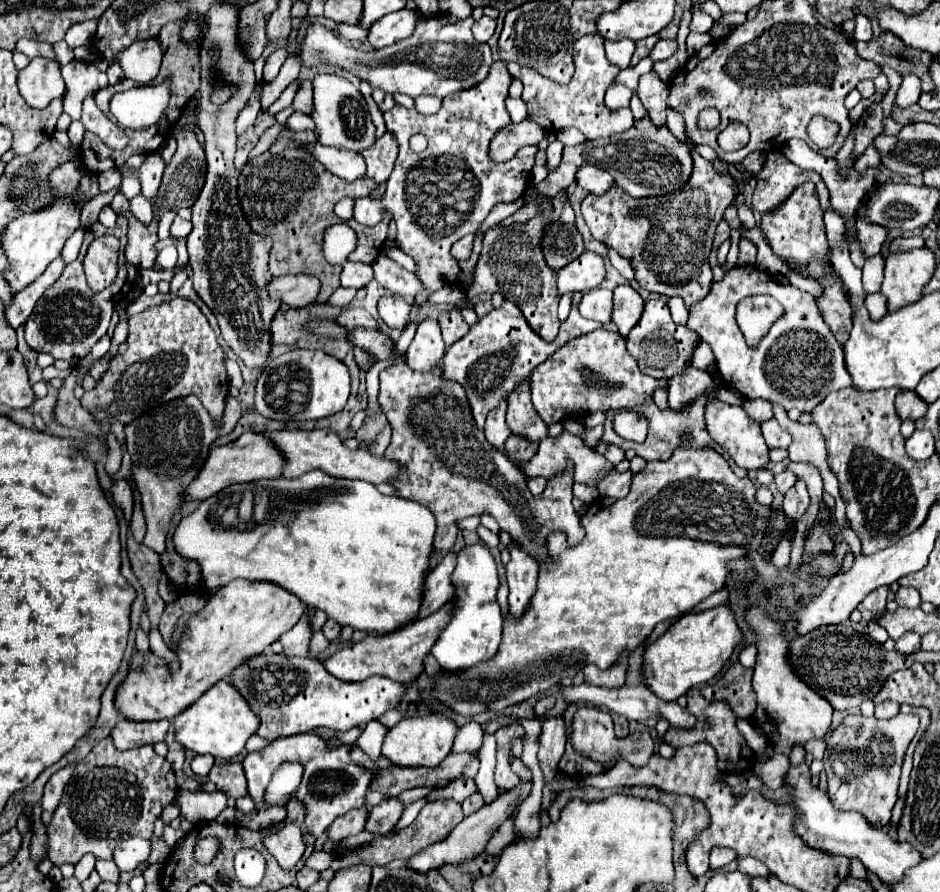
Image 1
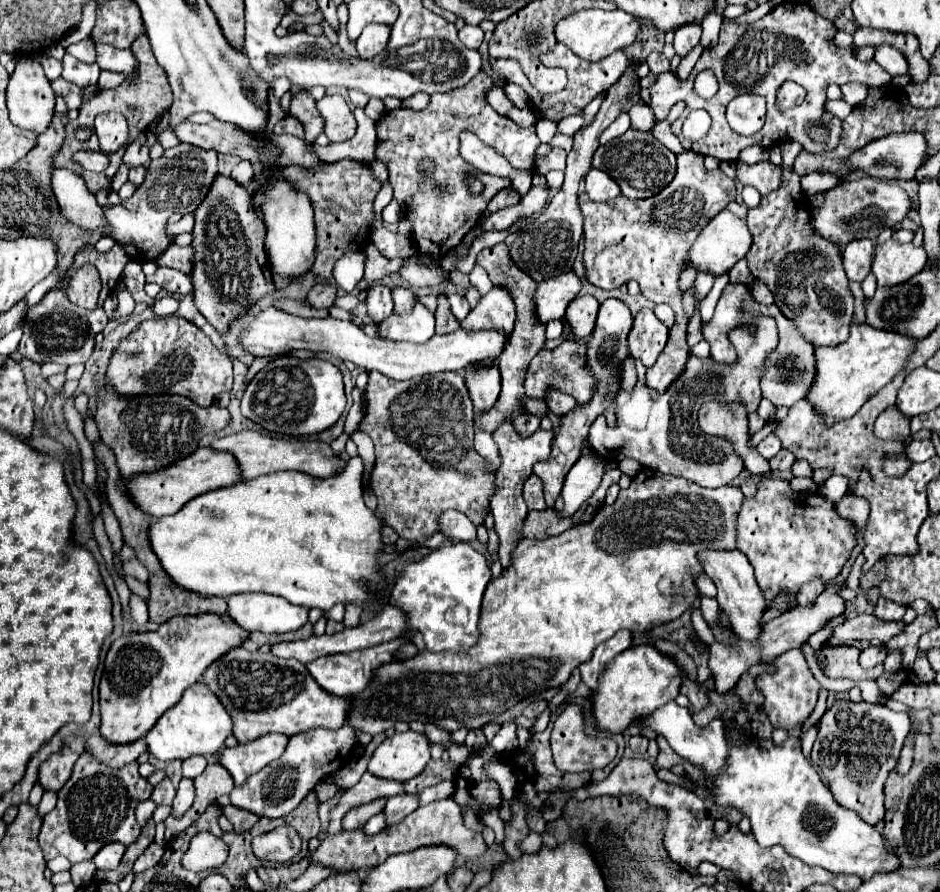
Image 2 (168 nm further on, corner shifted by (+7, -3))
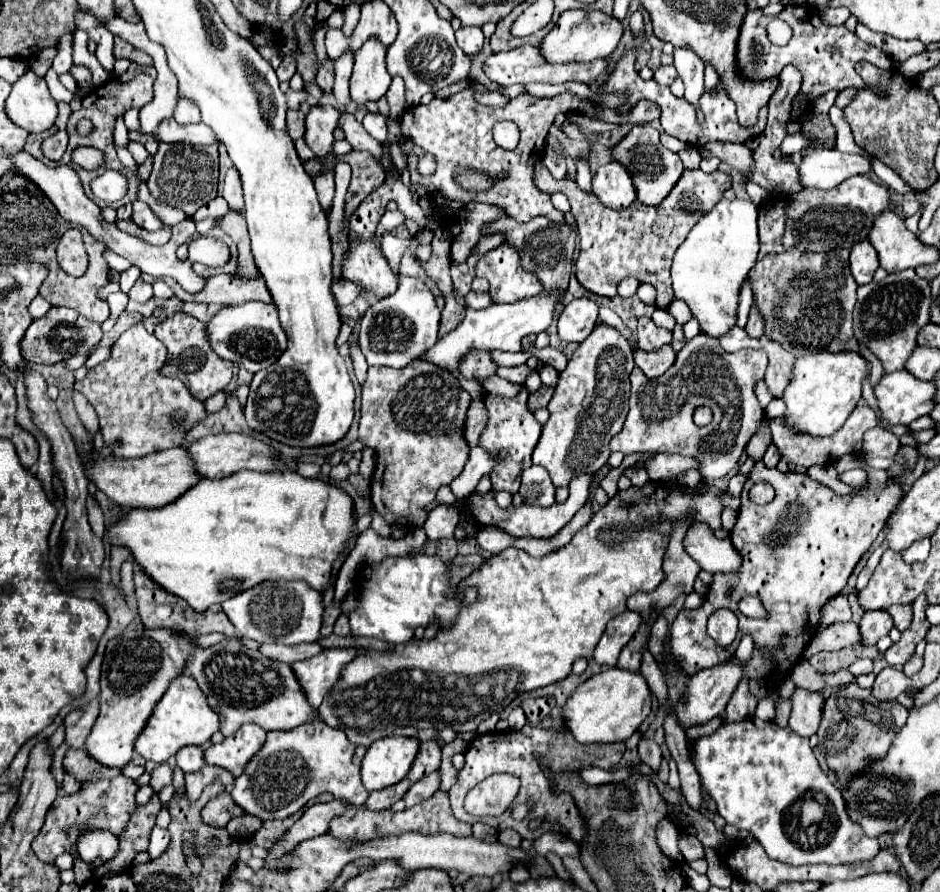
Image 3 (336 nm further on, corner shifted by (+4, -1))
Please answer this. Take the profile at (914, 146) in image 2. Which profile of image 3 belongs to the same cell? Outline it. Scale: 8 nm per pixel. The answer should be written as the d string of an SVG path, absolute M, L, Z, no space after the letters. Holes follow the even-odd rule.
M814 149L806 155L802 155L802 163L798 165L800 185L802 187L816 187L816 189L830 189L838 183L846 181L852 175L864 175L870 171L870 159L862 155L848 155L840 153L838 149Z

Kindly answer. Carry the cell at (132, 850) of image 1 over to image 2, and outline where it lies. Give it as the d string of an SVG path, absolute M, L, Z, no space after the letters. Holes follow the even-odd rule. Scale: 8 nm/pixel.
M111 843L111 845L105 845L95 857L93 857L93 863L97 865L97 869L117 869L117 865L121 863L123 855L125 855L127 847L123 843Z

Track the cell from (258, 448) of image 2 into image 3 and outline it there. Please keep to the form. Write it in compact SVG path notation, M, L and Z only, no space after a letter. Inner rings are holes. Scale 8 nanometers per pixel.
M220 433L220 435L208 435L202 437L194 443L190 443L186 447L188 457L194 463L194 471L200 477L206 479L222 479L226 475L232 475L236 471L242 469L250 469L250 471L272 471L274 465L278 461L274 461L270 457L270 447L258 439L254 439L252 435L244 435L244 433Z

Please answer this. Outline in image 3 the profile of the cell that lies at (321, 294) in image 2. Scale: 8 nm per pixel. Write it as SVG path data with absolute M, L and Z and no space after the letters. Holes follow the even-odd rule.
M340 279L340 281L334 281L332 291L334 291L334 297L336 297L338 305L350 305L354 299L358 299L358 295L362 293L362 287L358 287L352 281Z

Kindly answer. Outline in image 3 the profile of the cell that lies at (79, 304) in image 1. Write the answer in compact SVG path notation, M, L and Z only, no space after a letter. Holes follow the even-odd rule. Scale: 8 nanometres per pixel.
M50 309L44 317L32 321L32 325L26 329L20 341L20 347L22 347L22 357L28 363L54 365L74 355L90 355L90 351L98 345L100 339L102 339L100 323L82 317L74 309Z

